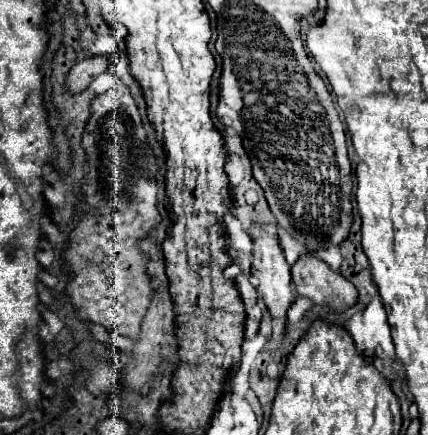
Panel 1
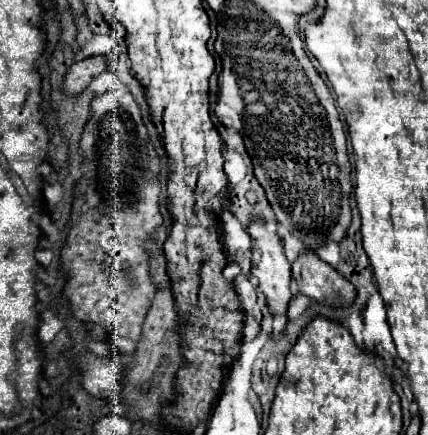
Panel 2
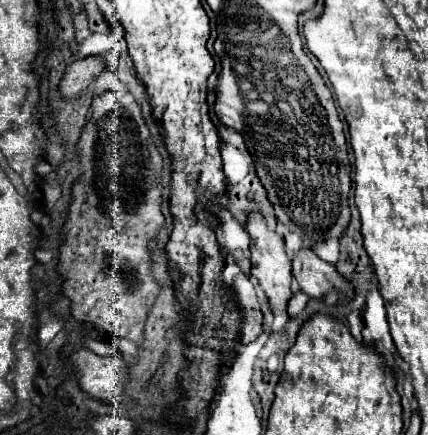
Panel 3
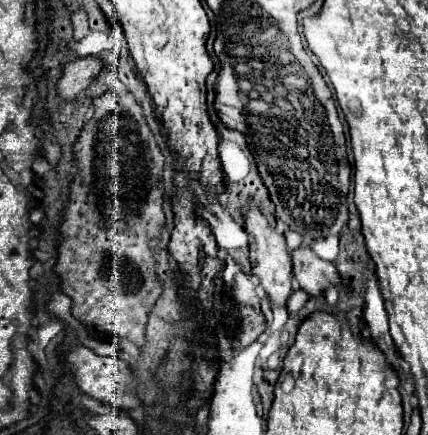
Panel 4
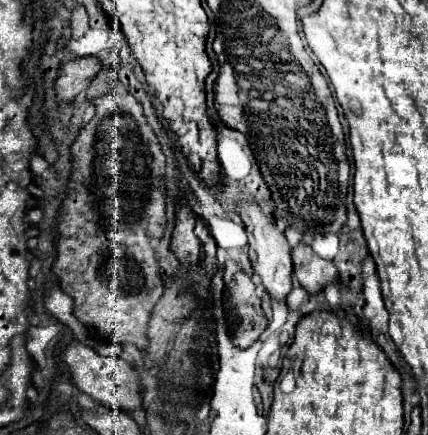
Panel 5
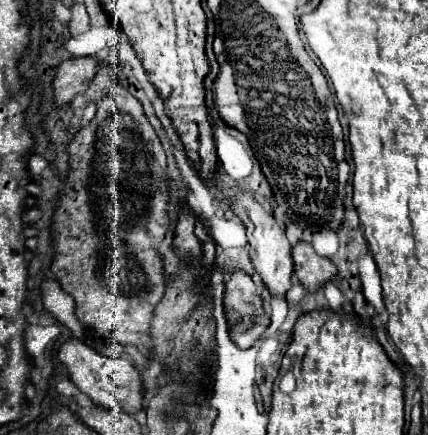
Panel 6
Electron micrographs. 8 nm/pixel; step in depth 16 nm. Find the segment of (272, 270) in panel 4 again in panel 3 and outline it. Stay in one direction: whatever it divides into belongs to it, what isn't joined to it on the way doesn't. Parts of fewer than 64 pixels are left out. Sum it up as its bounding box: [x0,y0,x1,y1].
[248,214,292,312]

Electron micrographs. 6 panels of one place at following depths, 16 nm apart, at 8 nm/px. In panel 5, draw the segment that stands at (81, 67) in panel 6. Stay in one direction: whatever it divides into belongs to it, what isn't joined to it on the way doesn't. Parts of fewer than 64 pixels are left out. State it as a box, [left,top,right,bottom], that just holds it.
[56,56,102,102]

